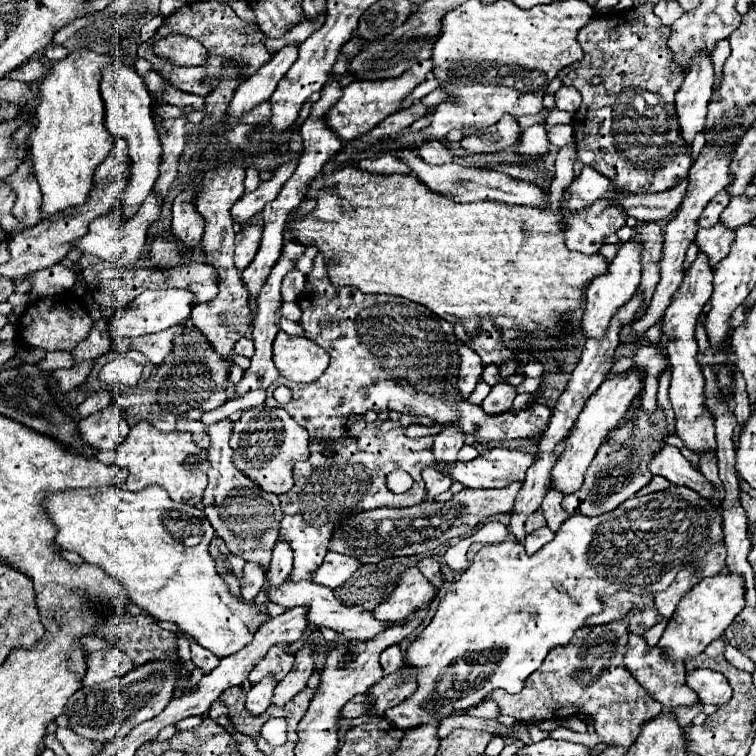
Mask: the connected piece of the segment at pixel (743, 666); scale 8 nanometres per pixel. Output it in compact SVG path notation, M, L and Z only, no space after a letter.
M723 635L721 638L725 643L724 656L726 660L734 667L752 674L754 671L753 661L746 655L741 654L741 652L735 649L734 647L730 646L725 635Z

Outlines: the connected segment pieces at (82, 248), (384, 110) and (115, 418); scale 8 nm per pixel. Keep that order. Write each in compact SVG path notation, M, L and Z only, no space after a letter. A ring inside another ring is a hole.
M152 193L146 199L146 203L140 207L140 211L132 219L128 219L124 223L116 223L110 215L102 215L96 221L92 221L88 235L78 239L74 243L74 247L82 255L94 255L94 257L100 257L104 261L124 261L124 265L134 265L142 257L142 253L144 253L148 227L160 217L160 211L162 211L162 207L158 203L158 197L156 197L156 193Z
M422 61L416 63L414 67L410 67L408 71L404 71L400 77L396 79L388 79L388 81L356 81L350 83L348 87L344 87L344 95L342 99L328 111L326 121L330 125L330 129L342 139L342 141L350 141L356 139L360 135L364 135L366 131L370 131L370 127L376 127L382 119L386 119L388 115L396 113L402 109L402 101L414 91L416 85L420 85L426 75L434 69L434 63Z
M112 403L106 409L82 419L78 423L78 431L88 447L92 447L96 453L104 453L116 449L126 439L130 427L120 407Z

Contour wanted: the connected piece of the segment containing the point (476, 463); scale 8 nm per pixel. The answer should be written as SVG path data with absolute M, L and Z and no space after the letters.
M488 449L468 463L454 463L448 467L454 481L472 489L508 487L514 481L524 481L534 455L510 449Z

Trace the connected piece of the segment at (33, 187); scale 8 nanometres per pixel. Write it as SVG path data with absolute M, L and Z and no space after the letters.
M22 161L20 167L16 169L16 173L12 173L8 179L6 179L18 199L16 199L16 205L14 205L14 217L20 219L22 227L18 227L18 231L24 231L26 227L34 227L38 225L38 215L40 213L40 207L42 207L42 195L40 195L40 187L38 187L38 181L32 177L32 167L28 161Z

